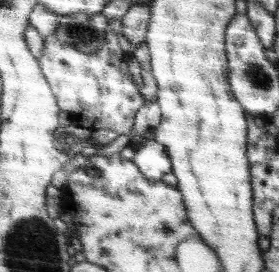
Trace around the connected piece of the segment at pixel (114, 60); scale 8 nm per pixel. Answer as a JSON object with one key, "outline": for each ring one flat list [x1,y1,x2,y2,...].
{"outline":[[114,27,106,29,104,45,94,53,84,53,66,44,54,34,45,36,42,55,37,60,45,77,53,85,54,97,62,111,67,111,87,128,112,129,117,135,128,135,134,128,134,115,144,105,138,86,128,71,124,53,116,41]]}

